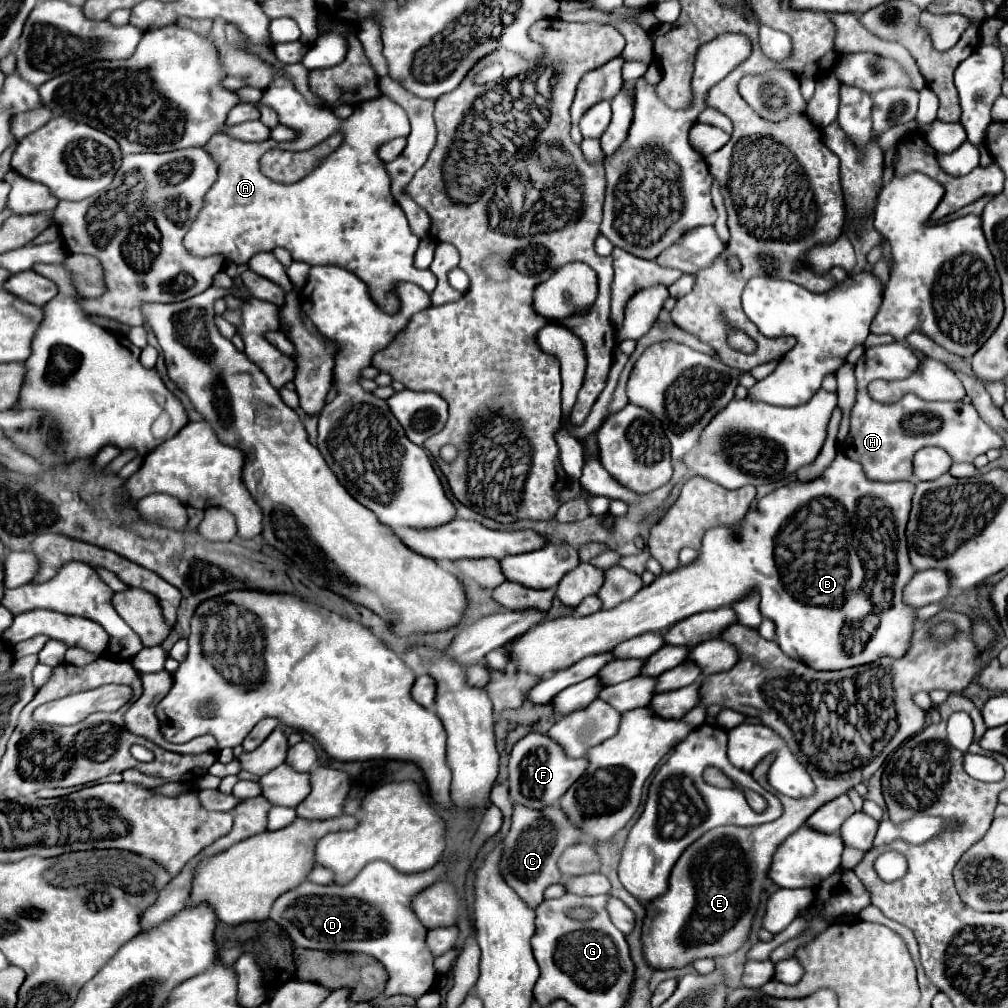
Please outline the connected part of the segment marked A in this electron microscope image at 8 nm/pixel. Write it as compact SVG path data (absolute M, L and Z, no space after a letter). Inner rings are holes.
M277 77L265 91L263 91L263 105L273 107L279 115L279 123L293 127L297 131L297 139L291 143L279 143L273 139L261 141L261 143L243 143L239 139L227 137L227 135L213 135L207 145L203 147L211 159L217 163L219 179L211 185L211 189L205 193L203 199L203 211L199 211L195 223L191 225L189 233L185 235L185 247L197 255L197 257L209 257L209 255L223 255L225 259L241 265L247 263L253 255L261 251L273 251L275 247L285 247L295 261L305 261L309 265L339 265L355 273L359 279L371 287L371 297L383 309L385 313L397 313L399 311L399 299L395 295L395 289L399 283L415 283L423 287L427 293L433 293L437 287L437 277L431 271L419 271L413 265L413 255L417 251L419 239L409 231L407 219L403 209L399 209L397 201L391 197L391 177L385 169L385 161L377 155L379 147L395 137L407 137L409 135L409 119L401 105L391 101L389 97L381 95L379 99L365 101L357 105L351 117L339 119L333 115L331 109L319 109L309 105L301 93L291 85L291 81ZM333 133L343 133L343 143L303 181L283 185L275 183L269 177L265 177L259 171L259 159L269 149L285 149L285 151L305 151L315 147L317 143L325 141Z

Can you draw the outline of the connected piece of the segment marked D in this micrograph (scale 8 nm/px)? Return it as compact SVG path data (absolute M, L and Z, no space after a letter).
M373 861L363 867L363 871L349 883L349 885L315 885L315 883L301 883L295 889L283 893L277 897L273 909L271 909L271 919L283 927L283 931L289 935L295 947L305 947L305 949L319 949L319 951L343 951L343 953L365 953L377 957L389 973L389 981L383 989L383 997L391 995L409 995L409 997L421 997L427 993L435 981L435 969L433 969L433 957L427 953L425 947L425 933L427 929L419 923L419 919L413 915L409 903L415 893L421 889L429 887L431 883L437 881L445 871L443 865L437 865L425 873L415 873L415 875L403 875L395 871L391 865L383 861Z

